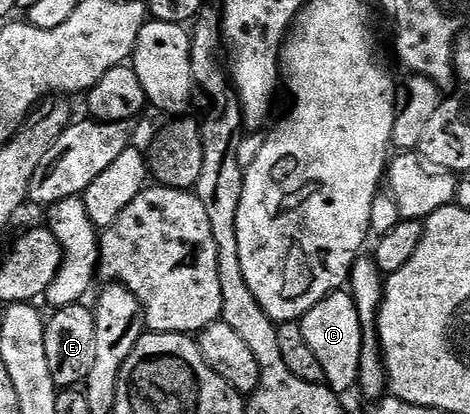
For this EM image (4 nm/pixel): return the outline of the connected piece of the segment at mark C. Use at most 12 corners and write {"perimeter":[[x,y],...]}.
{"perimeter":[[329,294],[300,325],[325,385],[355,389],[362,321],[351,294]]}

